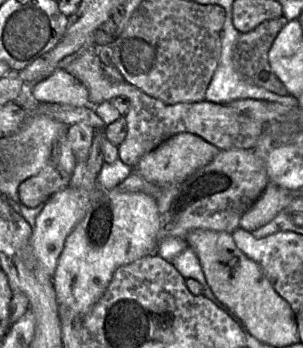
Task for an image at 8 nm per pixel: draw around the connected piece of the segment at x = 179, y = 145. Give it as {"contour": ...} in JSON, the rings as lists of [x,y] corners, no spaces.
{"contour":[[[182,132],[171,136],[151,152],[144,155],[136,166],[133,167],[133,172],[138,173],[143,179],[148,182],[165,185],[182,181],[200,168],[210,163],[214,157],[220,152],[220,149],[200,136]]]}

